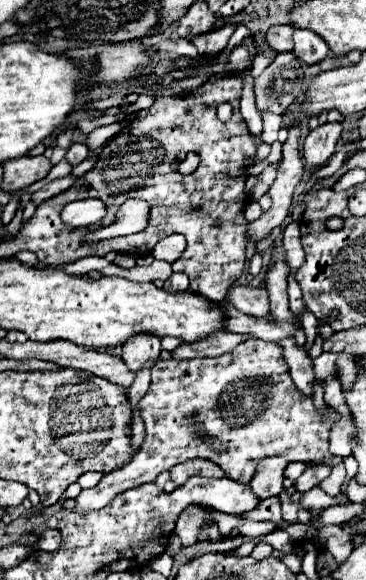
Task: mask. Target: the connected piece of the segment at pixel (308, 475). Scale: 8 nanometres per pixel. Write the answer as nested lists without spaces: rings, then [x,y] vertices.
[[[317,464],[317,466],[309,466],[297,480],[295,480],[295,490],[297,492],[307,492],[313,486],[317,486],[323,478],[327,478],[331,472],[331,466],[327,464]]]

